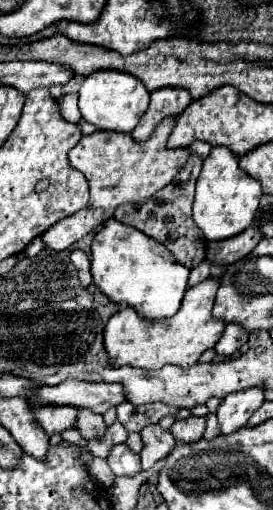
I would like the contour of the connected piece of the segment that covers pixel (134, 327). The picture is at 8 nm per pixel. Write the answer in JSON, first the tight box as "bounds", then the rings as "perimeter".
{"bounds":[104,278,224,370],"perimeter":[[[208,278],[204,280],[204,284],[188,288],[180,312],[176,312],[172,320],[160,320],[160,324],[144,324],[144,320],[136,316],[134,308],[124,308],[122,312],[116,312],[104,328],[104,350],[108,354],[110,366],[120,368],[128,364],[134,368],[158,370],[166,364],[176,364],[182,368],[188,364],[196,364],[202,352],[212,348],[220,338],[220,332],[224,330],[224,324],[220,324],[220,320],[212,320],[214,296],[216,278]]]}

